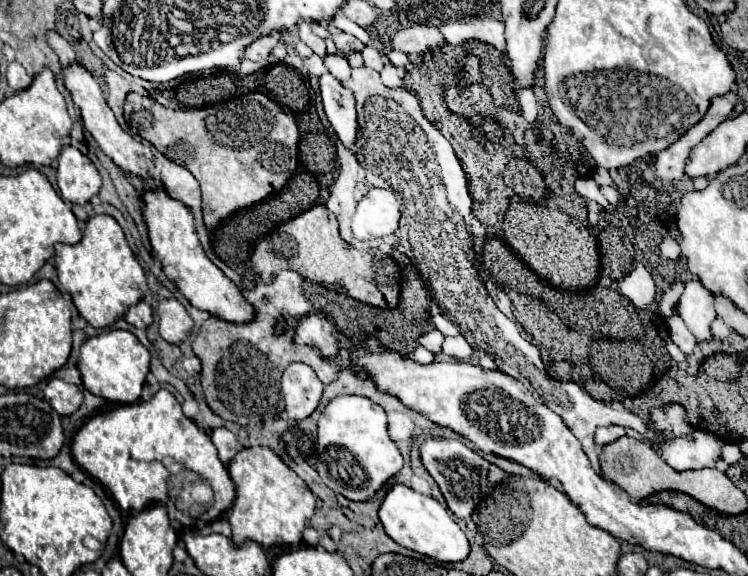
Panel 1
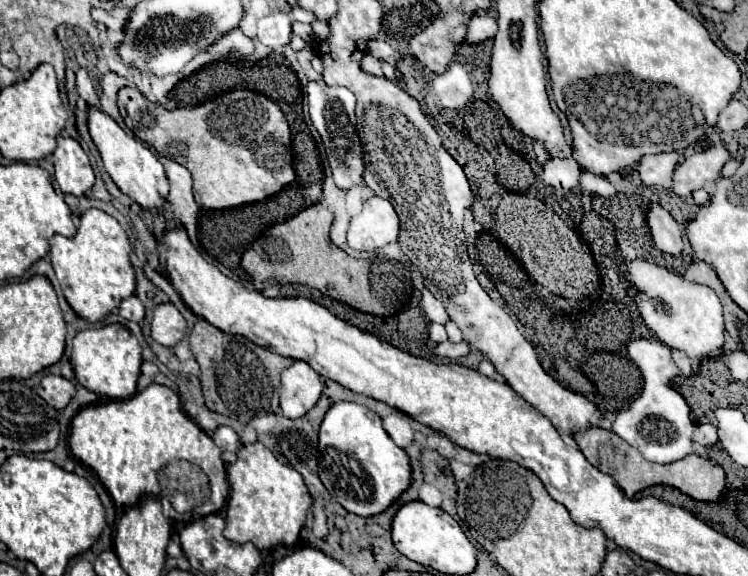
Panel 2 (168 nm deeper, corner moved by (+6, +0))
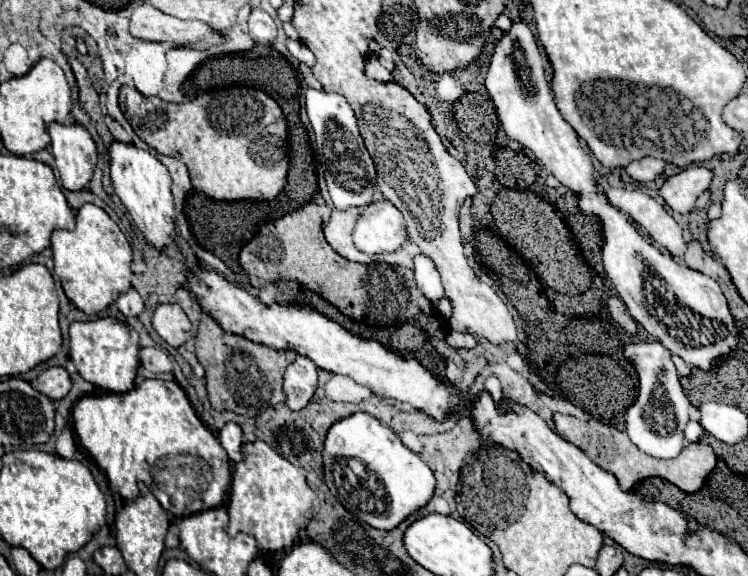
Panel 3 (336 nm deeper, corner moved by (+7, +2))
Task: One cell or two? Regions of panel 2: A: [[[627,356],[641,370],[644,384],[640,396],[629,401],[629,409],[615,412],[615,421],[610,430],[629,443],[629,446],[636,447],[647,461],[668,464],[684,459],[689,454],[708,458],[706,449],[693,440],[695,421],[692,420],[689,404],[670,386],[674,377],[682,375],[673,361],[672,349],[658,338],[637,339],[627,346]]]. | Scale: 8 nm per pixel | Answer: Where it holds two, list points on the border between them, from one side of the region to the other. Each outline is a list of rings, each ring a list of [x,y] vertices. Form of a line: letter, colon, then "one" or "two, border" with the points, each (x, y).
A: one

